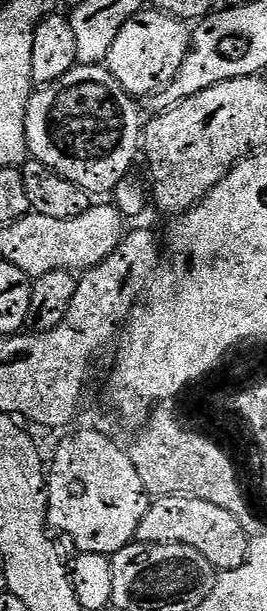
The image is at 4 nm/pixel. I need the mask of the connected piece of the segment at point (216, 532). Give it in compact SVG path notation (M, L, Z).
M166 494L149 501L138 530L149 542L181 542L194 548L209 567L212 565L220 570L237 568L248 555L246 531L226 508L185 494Z

